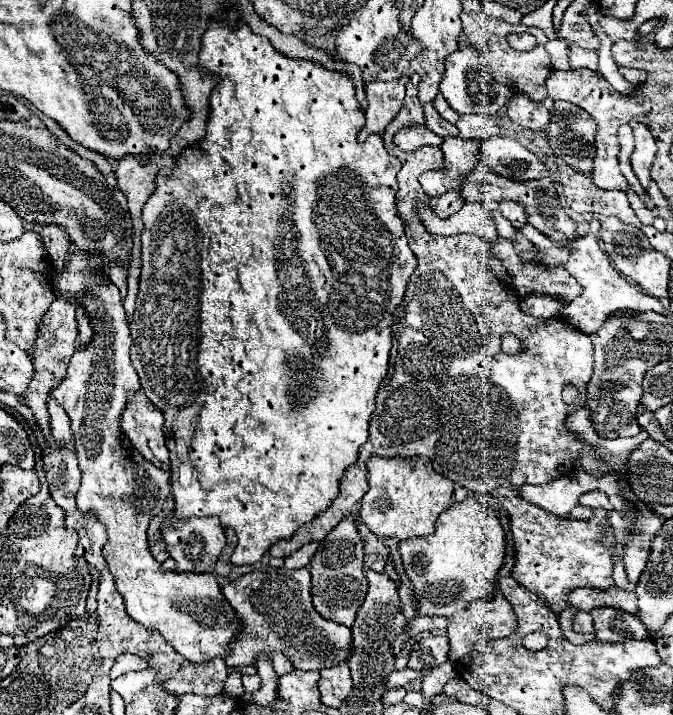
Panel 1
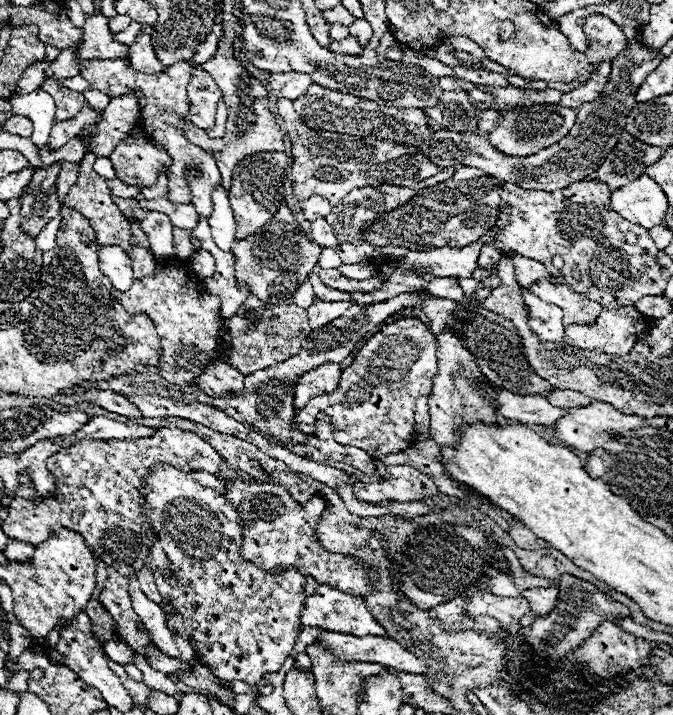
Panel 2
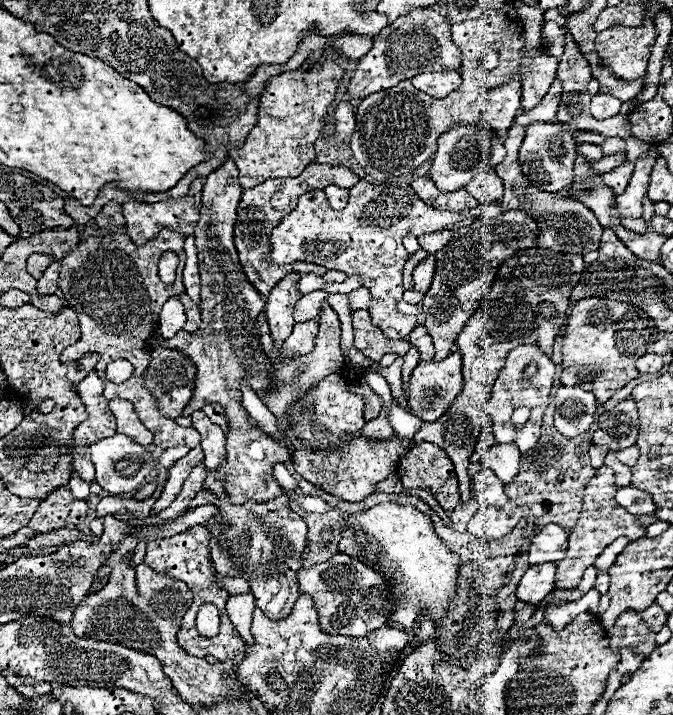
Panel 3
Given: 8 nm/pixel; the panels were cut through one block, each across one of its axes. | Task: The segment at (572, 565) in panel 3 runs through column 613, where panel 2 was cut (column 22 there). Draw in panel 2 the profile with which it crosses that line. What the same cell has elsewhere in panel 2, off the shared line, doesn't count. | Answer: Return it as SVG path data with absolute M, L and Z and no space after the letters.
M160 428L150 438L138 440L80 440L66 450L54 452L46 464L48 472L56 480L54 490L40 496L30 484L30 472L22 470L16 498L10 504L8 518L2 526L4 534L32 546L42 544L58 528L68 528L82 534L86 546L90 546L90 552L106 562L108 580L100 594L100 602L112 616L114 634L136 654L144 654L146 646L154 642L144 630L140 630L140 618L136 616L128 594L128 580L132 570L138 574L146 564L156 534L144 514L140 482L146 478L146 474L150 474L154 464L178 466L178 470L186 472L204 470L208 474L216 474L218 466L222 464L222 456L192 432Z

